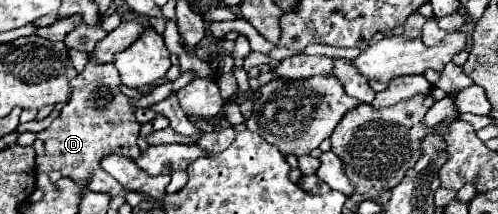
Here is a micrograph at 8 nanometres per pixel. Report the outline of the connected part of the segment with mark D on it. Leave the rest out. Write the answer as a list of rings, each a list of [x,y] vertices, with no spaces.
[[[88,61],[86,69],[72,79],[70,101],[62,107],[52,125],[38,133],[38,139],[44,143],[44,153],[36,155],[36,169],[40,173],[60,171],[62,177],[68,177],[86,189],[90,175],[100,169],[100,161],[108,153],[124,157],[138,156],[134,154],[138,131],[140,123],[134,117],[130,99],[120,91],[120,75],[116,67],[112,63],[96,65],[94,61]]]

